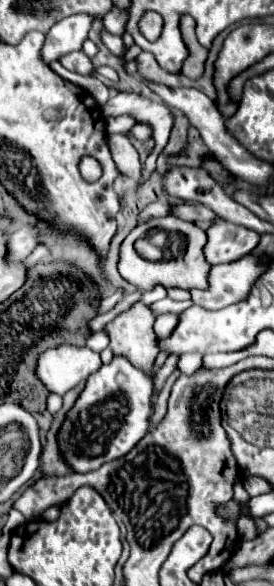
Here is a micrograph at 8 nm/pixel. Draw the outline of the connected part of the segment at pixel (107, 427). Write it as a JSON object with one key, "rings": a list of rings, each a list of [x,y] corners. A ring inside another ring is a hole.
{"rings":[[[114,356],[110,364],[102,364],[98,372],[90,376],[84,392],[76,400],[74,408],[68,412],[68,418],[58,432],[60,450],[66,462],[74,470],[98,470],[102,464],[128,454],[142,440],[142,436],[146,436],[152,418],[152,396],[154,396],[152,378],[154,372],[142,372],[140,368],[132,366],[130,360],[126,360],[126,356]]]}

